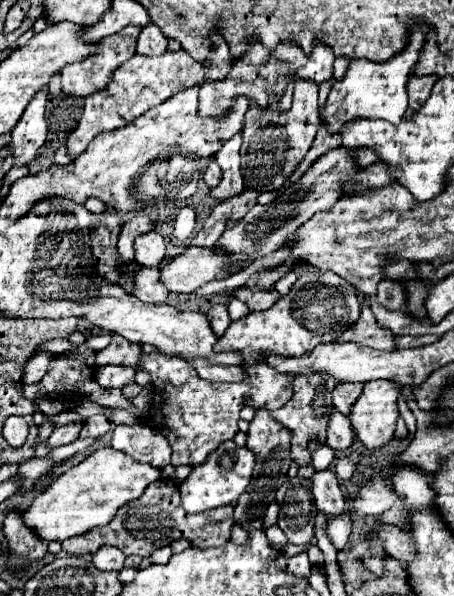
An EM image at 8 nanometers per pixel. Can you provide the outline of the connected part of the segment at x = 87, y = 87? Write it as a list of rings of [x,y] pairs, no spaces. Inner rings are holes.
[[[129,28],[129,30],[123,30],[123,34],[107,36],[107,38],[103,38],[103,40],[97,44],[97,56],[91,56],[89,60],[83,60],[81,64],[65,66],[63,72],[61,72],[63,92],[69,94],[69,96],[85,98],[85,96],[89,96],[89,94],[95,94],[95,92],[105,90],[107,84],[111,82],[109,78],[113,76],[113,72],[115,72],[125,60],[129,60],[129,58],[135,54],[137,36],[139,36],[139,34],[141,34],[141,28]]]

